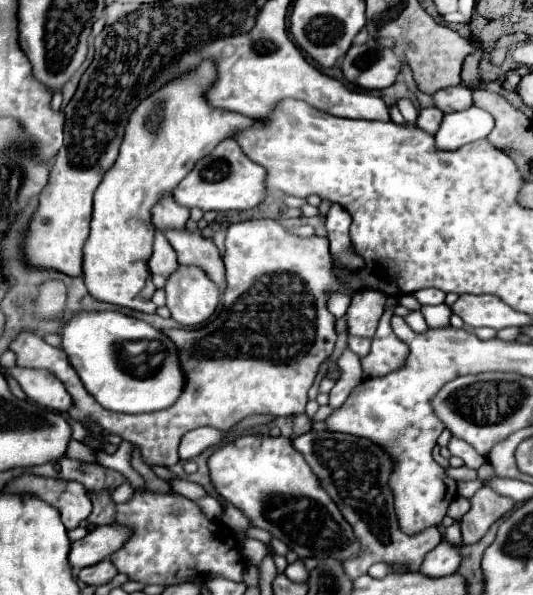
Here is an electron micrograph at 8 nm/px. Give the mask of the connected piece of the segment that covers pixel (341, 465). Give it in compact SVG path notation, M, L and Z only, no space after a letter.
M313 429L295 437L293 447L305 457L307 465L315 471L321 487L325 487L329 497L337 503L339 511L353 527L361 543L361 555L343 563L343 569L351 579L365 575L367 569L379 561L387 565L407 565L411 571L419 571L425 555L441 543L441 533L437 531L437 527L429 527L419 535L411 537L399 529L393 511L393 493L387 485L393 463L383 449L379 449L367 439Z

